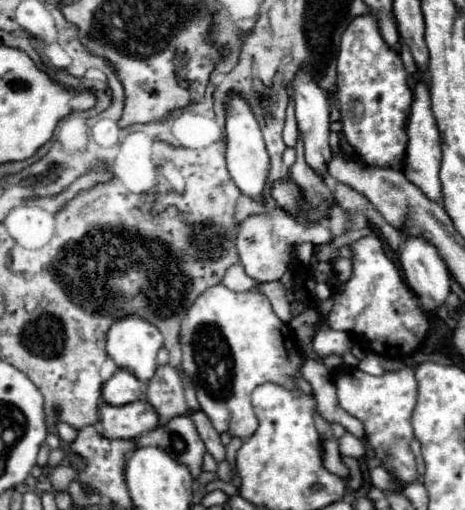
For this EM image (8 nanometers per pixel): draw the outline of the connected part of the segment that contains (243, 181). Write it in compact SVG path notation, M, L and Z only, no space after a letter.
M229 92L225 104L225 140L227 140L227 170L239 190L251 198L261 198L265 178L269 172L269 156L265 150L265 142L257 124L255 114L247 106L247 100L241 94Z

